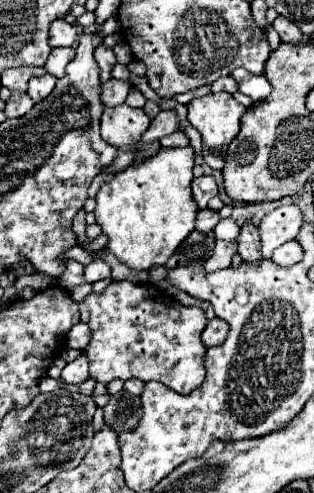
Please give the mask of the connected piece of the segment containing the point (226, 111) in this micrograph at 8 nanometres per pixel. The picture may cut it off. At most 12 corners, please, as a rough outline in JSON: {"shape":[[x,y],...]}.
{"shape":[[229,93],[187,105],[203,161],[221,171],[245,107]]}

